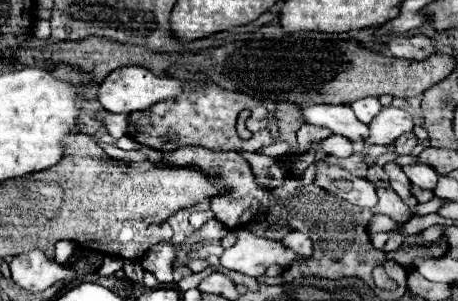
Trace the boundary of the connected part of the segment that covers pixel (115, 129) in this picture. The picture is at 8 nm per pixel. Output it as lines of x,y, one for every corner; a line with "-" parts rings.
115,113
105,115
105,127
117,139
127,135
127,115
125,113
121,113
121,115
115,115

